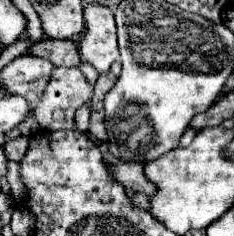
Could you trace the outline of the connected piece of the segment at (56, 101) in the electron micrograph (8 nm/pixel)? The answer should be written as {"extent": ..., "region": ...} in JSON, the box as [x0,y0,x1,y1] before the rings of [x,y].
{"extent":[37,68,93,130],"region":[[[55,68],[49,86],[37,106],[37,122],[41,130],[75,128],[75,110],[93,98],[93,86],[79,68]]]}

